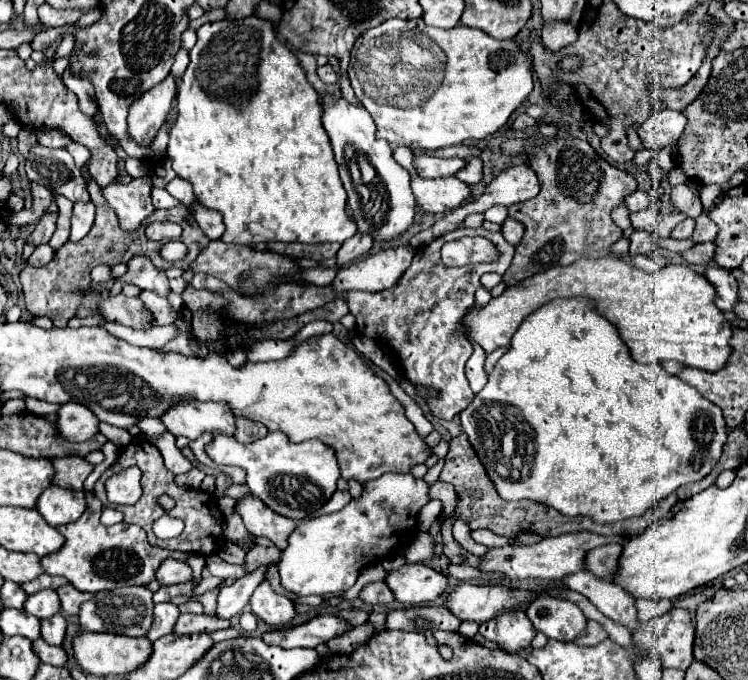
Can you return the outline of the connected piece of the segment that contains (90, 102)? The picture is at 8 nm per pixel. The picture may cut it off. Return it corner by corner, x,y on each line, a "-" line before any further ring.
66,69
62,80
76,94
80,110
84,114
93,117
97,112
98,106
91,82
71,75
68,69

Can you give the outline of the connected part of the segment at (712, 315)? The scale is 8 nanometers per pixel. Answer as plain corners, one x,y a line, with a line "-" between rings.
585,258
585,260
575,260
569,266
559,266
559,268
549,268
541,274
535,274
521,282
519,286
509,286
501,296
491,298
485,306
477,308
471,306
469,312
463,316
463,332
465,338
479,344
485,354
491,354
495,348
509,346
511,336
527,318
531,312
541,308
543,304
559,298
589,298
593,302
593,308
605,316
611,324
615,324
621,340
629,348
633,360
641,364
659,364
663,360
675,360
685,366
701,368
705,372
717,372
725,366
729,358
729,340
731,340
731,326
729,320
723,316
723,312
713,304
715,288
695,270
683,264
667,264
659,272
643,272
639,268
633,268
629,260
619,260
619,258

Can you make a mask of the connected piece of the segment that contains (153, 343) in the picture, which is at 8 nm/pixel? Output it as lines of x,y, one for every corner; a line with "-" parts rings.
103,322
99,324
101,328
105,328
109,334
113,334
115,338
121,338
133,346
147,346
147,348
159,348
165,342
173,340
177,336
177,328
175,326
159,326
159,328
149,328
149,330
135,330
135,328
125,328
119,324
111,324
111,322

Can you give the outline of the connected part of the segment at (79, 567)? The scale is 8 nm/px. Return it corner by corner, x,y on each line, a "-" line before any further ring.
107,441
100,449
105,455
101,464
97,464
87,478
85,478
85,500
89,508
85,514
75,520
73,524
65,524
59,528
59,532
65,536
65,544
61,550
43,556
41,566
47,574
51,576
65,576
71,586
75,586
81,592
101,592
101,590
111,590
119,586
143,586
151,580
155,580
155,570
165,558
175,558
175,560
187,560
191,554
185,552
171,552
163,548
155,548
147,542
145,530
141,526
129,526
125,522
115,524
115,526
103,526
99,522
101,516
101,502
93,494
93,484
99,480
99,476
115,462
119,449
111,441

